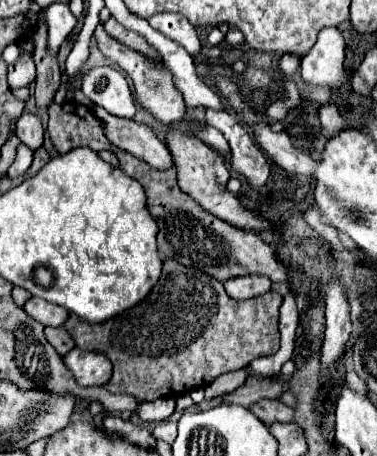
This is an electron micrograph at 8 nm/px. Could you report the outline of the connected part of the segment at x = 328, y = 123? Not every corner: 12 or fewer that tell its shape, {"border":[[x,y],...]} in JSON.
{"border":[[334,103],[318,109],[320,127],[326,135],[336,135],[344,127],[344,117]]}

